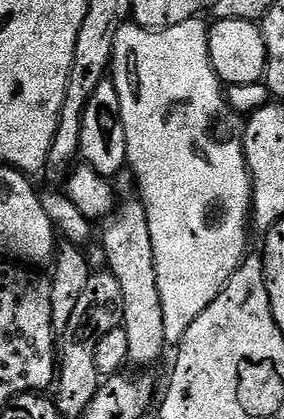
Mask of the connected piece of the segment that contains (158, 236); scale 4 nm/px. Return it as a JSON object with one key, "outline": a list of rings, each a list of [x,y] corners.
{"outline":[[[192,19],[185,23],[177,23],[168,29],[143,29],[134,23],[124,23],[117,31],[111,56],[110,80],[117,87],[117,95],[121,99],[121,119],[125,127],[127,140],[127,163],[130,172],[135,172],[135,181],[139,184],[138,200],[143,202],[149,219],[149,235],[153,235],[153,259],[157,267],[157,287],[161,291],[161,311],[165,311],[165,339],[168,346],[178,346],[179,340],[189,331],[193,319],[217,299],[230,277],[244,257],[248,256],[247,229],[251,219],[251,172],[247,169],[247,160],[243,154],[243,131],[245,121],[233,108],[225,86],[213,71],[213,63],[209,59],[209,39],[207,38],[208,22]]]}

